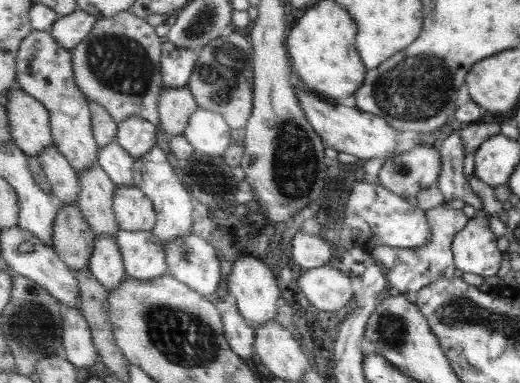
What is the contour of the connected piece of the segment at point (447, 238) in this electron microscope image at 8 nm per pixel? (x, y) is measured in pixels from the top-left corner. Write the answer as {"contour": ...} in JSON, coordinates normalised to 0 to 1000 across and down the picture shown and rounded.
{"contour":[[[840,538],[815,551],[815,569],[825,598],[825,624],[817,640],[802,650],[754,648],[752,642],[721,642],[710,655],[713,676],[721,676],[735,700],[746,757],[760,765],[802,762],[813,747],[842,726],[871,723],[873,684],[865,653],[877,606],[894,590],[898,569],[885,548]]]}

